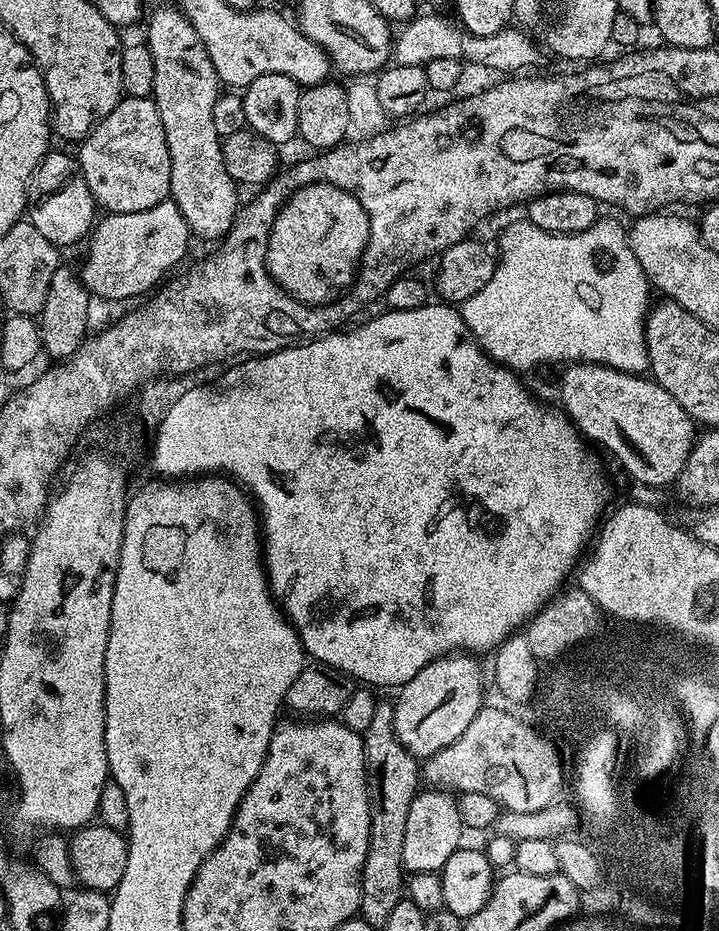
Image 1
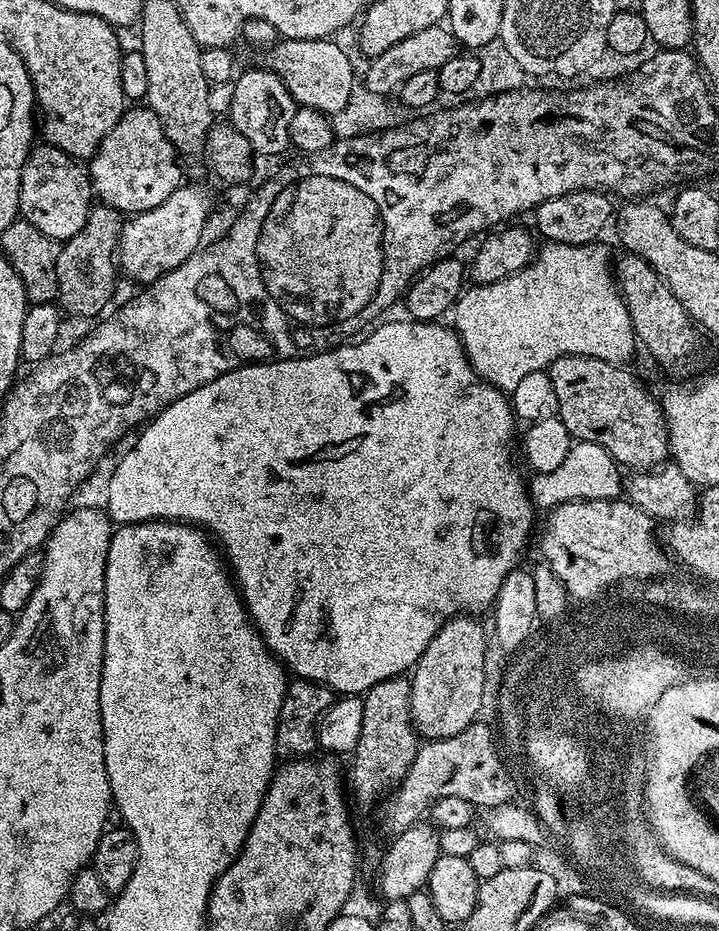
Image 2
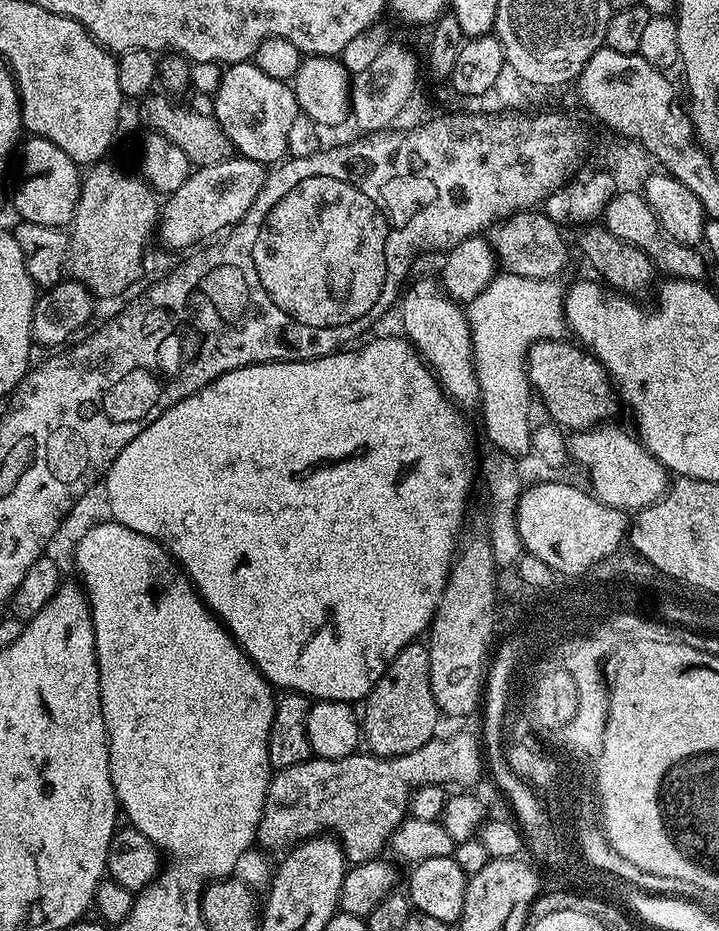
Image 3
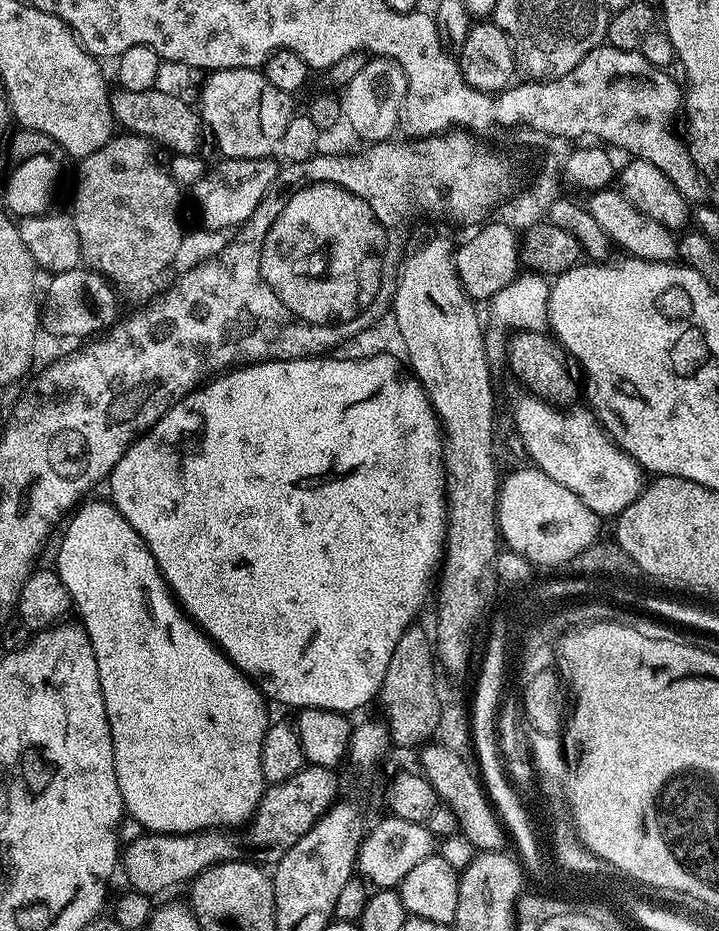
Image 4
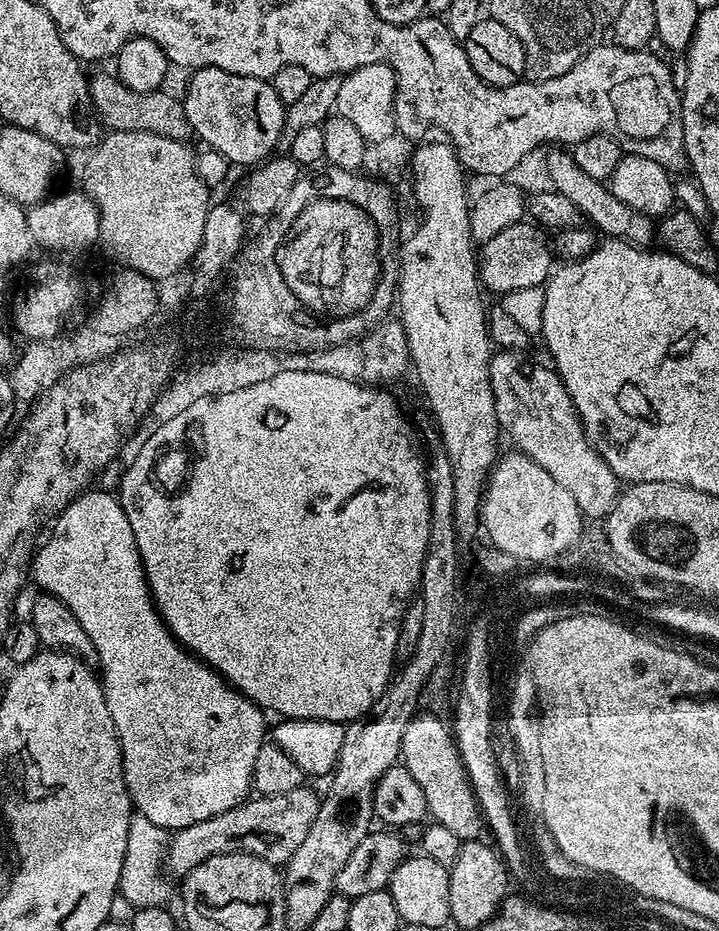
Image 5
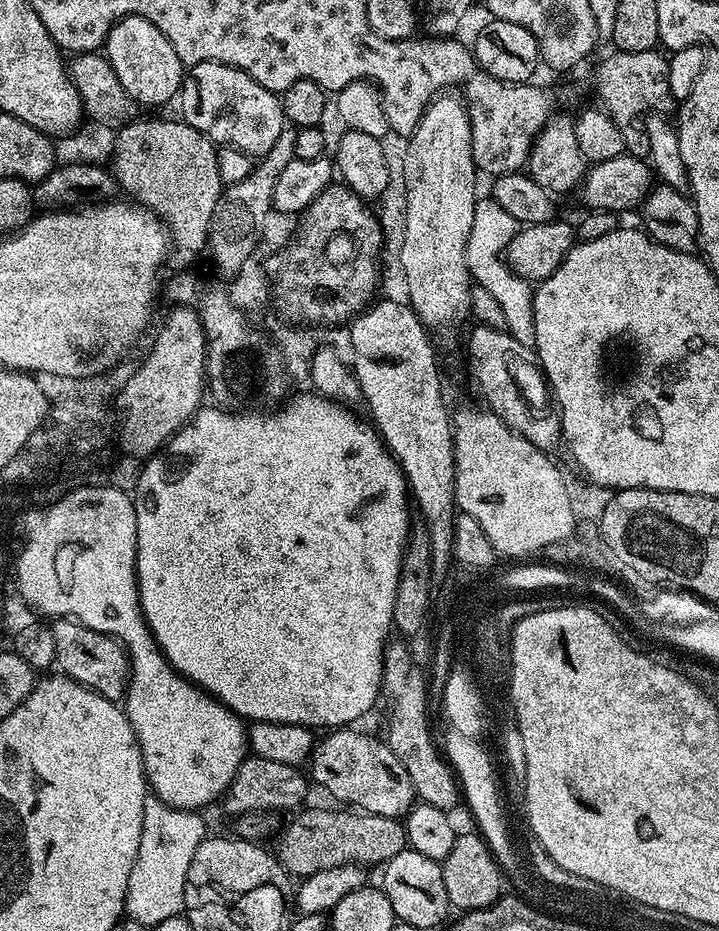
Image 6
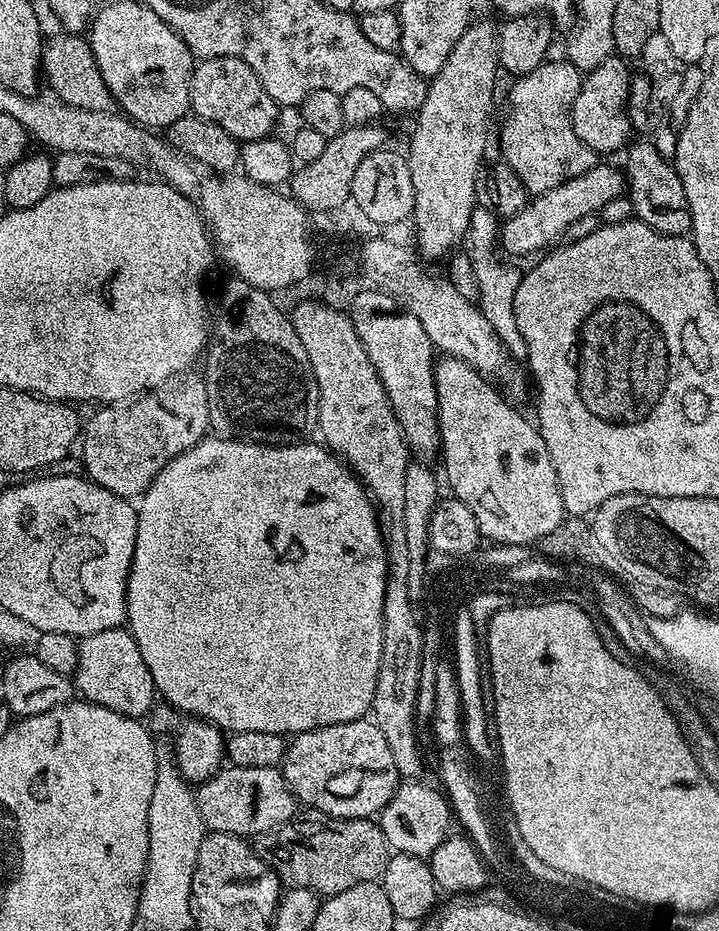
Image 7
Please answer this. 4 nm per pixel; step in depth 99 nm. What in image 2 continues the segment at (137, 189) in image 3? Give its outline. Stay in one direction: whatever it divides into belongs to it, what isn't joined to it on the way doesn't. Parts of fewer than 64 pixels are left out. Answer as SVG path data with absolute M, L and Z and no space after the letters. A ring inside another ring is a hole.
M107 206L93 207L86 218L86 226L74 238L60 244L56 277L58 278L58 304L72 316L99 317L112 300L118 277L118 241L122 227L121 213Z

